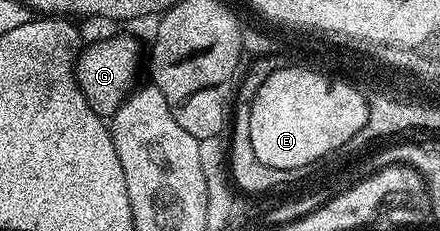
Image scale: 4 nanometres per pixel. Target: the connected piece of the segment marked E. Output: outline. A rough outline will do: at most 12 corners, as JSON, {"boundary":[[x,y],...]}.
{"boundary":[[288,64],[251,113],[262,164],[298,172],[355,136],[358,87]]}

